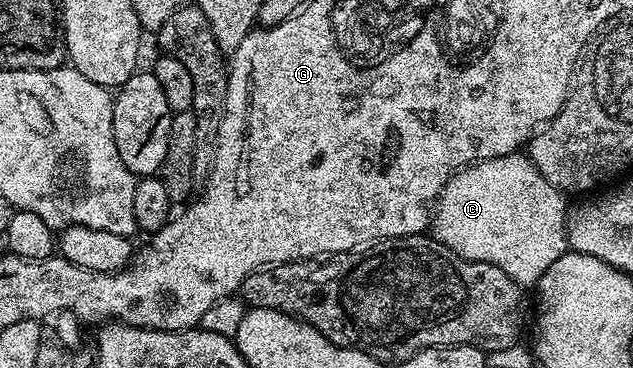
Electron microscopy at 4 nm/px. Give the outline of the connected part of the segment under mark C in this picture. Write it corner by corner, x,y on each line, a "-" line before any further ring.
516,152
490,158
484,162
473,162
470,166
464,166
463,169
456,170
451,175
451,179
444,184
443,191
440,192
433,206
433,236
442,246
457,252
457,256
461,256
470,262
493,264
497,268
501,268
501,272
508,274
517,285
524,288
534,287
541,280
545,268
549,268
549,264
553,264
553,260
557,260
563,254
566,254
569,249
567,245
567,212
569,202
566,202
563,198
566,198
564,191
558,190
553,184
549,184
549,180
545,180
545,176
541,176
541,172
537,172
537,168
531,163
530,157
526,153

